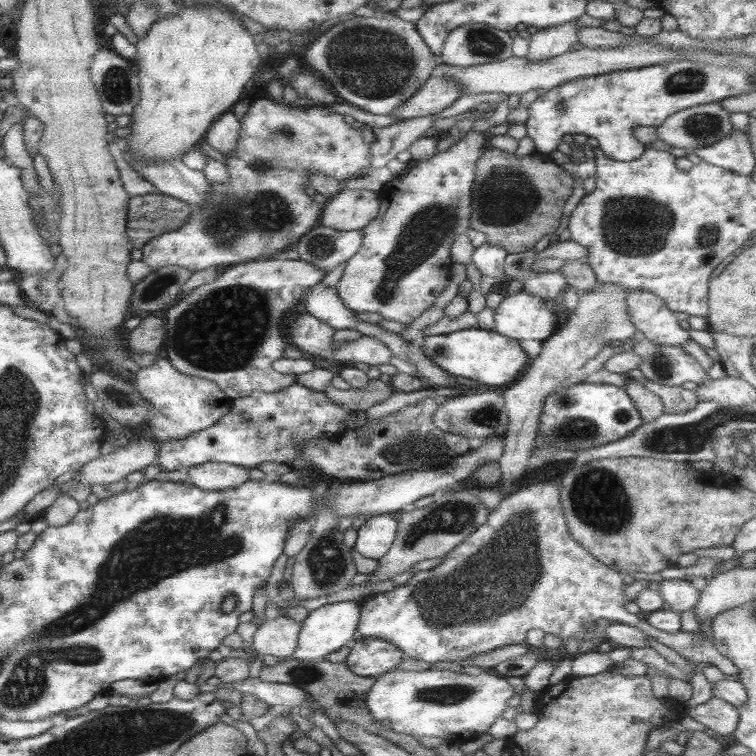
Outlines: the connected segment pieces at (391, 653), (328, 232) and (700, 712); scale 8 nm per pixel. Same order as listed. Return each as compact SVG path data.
M356 638L344 666L360 677L378 677L396 669L405 659L401 650L380 638Z
M321 224L315 225L294 242L297 259L330 271L340 262L351 258L360 247L360 230L335 230Z
M714 694L705 703L691 707L686 714L707 730L713 730L720 738L731 738L738 721L738 709Z

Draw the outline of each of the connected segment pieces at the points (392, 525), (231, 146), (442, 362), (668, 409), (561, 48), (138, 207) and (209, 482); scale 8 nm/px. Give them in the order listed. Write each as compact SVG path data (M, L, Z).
M389 514L367 517L357 528L353 549L357 554L376 561L381 558L395 538L396 522Z
M229 110L212 122L203 139L219 154L230 154L236 149L239 129L240 120Z
M466 328L449 334L421 337L416 342L424 356L428 356L428 359L441 370L463 383L465 380L473 380L473 382L485 384L485 386L507 387L517 381L527 362L527 355L515 339L504 337L493 330Z
M649 380L643 381L641 386L651 394L655 394L663 404L664 414L678 414L691 411L695 407L697 397L691 390L683 390L681 386L665 386L655 384Z
M571 20L557 26L532 30L527 54L523 58L528 62L541 62L571 51L580 28Z
M155 191L131 196L126 207L126 237L132 248L137 249L150 238L183 226L189 215L189 208L184 202Z
M205 462L188 469L186 483L206 491L227 490L245 482L248 470L231 464Z

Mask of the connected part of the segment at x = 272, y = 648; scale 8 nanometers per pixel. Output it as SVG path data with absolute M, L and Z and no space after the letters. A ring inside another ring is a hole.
M283 613L276 618L266 619L257 626L252 636L252 646L257 655L269 654L281 660L289 658L297 642L300 623Z

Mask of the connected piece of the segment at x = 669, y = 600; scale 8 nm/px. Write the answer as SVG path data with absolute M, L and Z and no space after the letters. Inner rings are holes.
M663 579L657 592L669 610L676 613L691 611L698 599L698 590L685 580Z

